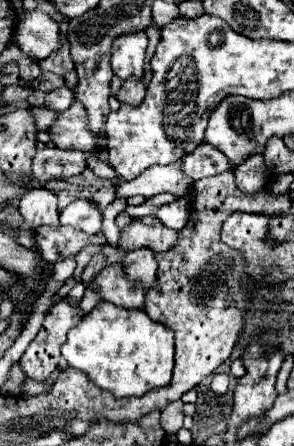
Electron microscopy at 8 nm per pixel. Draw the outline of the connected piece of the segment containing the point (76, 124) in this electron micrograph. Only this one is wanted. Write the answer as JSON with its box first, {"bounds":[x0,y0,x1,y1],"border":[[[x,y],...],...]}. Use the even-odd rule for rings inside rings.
{"bounds":[47,100,97,152],"border":[[[73,100],[73,104],[57,116],[47,132],[51,142],[61,150],[93,152],[97,144],[97,138],[87,130],[87,112],[77,100]]]}

